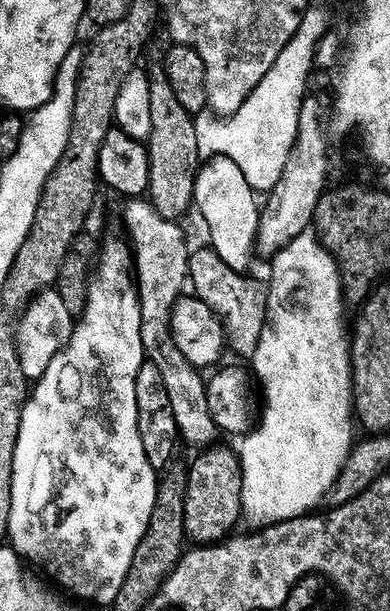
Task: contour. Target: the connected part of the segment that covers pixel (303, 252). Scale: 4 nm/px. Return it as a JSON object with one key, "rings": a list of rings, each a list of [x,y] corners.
{"rings":[[[305,231],[272,254],[270,264],[272,282],[266,285],[268,314],[264,317],[258,347],[250,359],[251,372],[262,394],[262,408],[254,427],[239,438],[238,444],[242,471],[242,517],[252,527],[274,525],[291,517],[311,514],[319,506],[316,504],[327,498],[354,444],[350,341],[346,336],[346,321],[344,325],[344,288],[340,285],[336,261],[317,237]]]}

